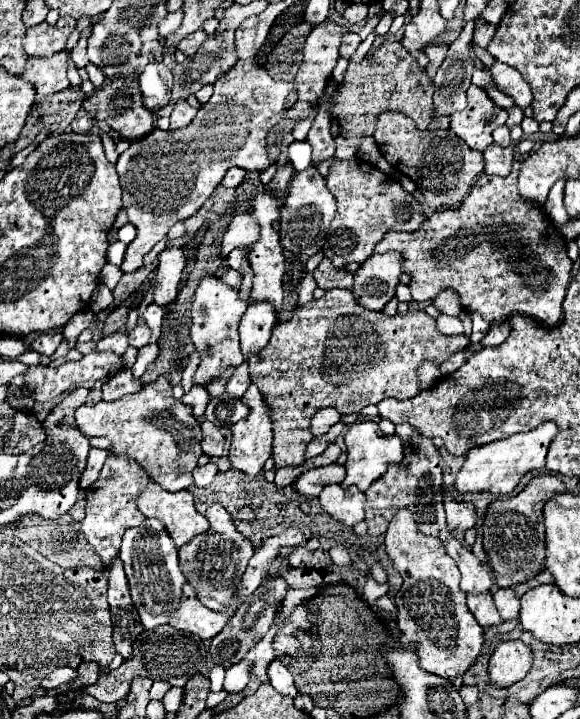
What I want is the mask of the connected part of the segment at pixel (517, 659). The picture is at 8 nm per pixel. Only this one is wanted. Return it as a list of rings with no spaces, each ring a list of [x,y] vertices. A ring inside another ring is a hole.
[[[504,640],[490,656],[488,674],[494,686],[510,686],[522,680],[532,666],[532,650],[522,640]]]

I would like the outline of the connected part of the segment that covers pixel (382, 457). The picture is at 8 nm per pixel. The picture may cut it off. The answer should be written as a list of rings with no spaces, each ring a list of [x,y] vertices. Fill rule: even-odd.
[[[372,420],[352,424],[352,426],[348,428],[344,440],[346,440],[346,456],[348,456],[348,458],[346,458],[346,464],[344,464],[344,468],[346,468],[346,478],[344,478],[344,482],[340,484],[342,488],[358,486],[360,490],[368,490],[368,486],[386,472],[388,464],[400,464],[400,462],[402,462],[402,456],[404,456],[404,454],[402,454],[402,452],[404,452],[402,440],[400,440],[396,434],[394,434],[394,436],[382,434],[380,426],[378,426],[376,422],[372,422]]]

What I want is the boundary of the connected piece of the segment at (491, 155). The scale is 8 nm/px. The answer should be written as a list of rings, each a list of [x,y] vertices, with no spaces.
[[[514,126],[512,130],[512,142],[510,146],[502,148],[498,144],[490,144],[484,152],[486,158],[486,174],[498,174],[498,176],[508,176],[512,170],[512,162],[516,160],[516,144],[522,140],[522,128]]]

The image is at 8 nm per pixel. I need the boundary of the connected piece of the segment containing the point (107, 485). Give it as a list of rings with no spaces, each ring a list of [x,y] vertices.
[[[112,454],[104,462],[98,482],[86,490],[86,518],[82,520],[82,532],[102,558],[104,568],[108,568],[108,564],[112,564],[112,560],[118,556],[124,532],[144,524],[146,518],[136,508],[136,496],[144,490],[144,486],[148,486],[148,482],[146,472],[132,458]]]

